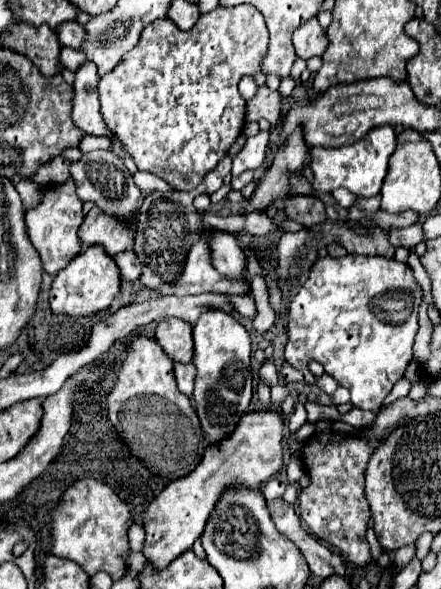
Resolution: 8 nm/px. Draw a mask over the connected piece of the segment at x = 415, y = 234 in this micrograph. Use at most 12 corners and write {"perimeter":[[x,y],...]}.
{"perimeter":[[422,225],[394,227],[386,235],[394,247],[418,245]]}

